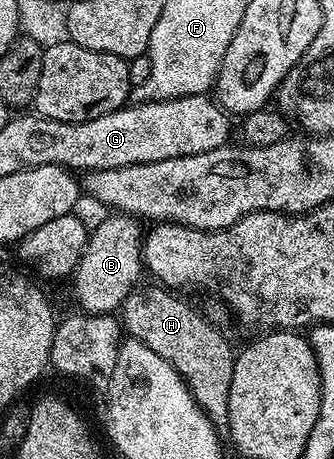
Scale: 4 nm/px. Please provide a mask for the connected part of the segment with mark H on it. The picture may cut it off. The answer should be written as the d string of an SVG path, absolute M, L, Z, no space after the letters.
M159 285L151 286L155 287L147 287L144 291L141 291L142 289L133 290L131 295L124 300L121 306L122 330L130 338L149 345L149 349L153 349L153 353L157 353L157 357L165 357L165 361L169 361L169 365L173 365L173 369L183 376L188 390L191 391L199 408L207 414L209 421L215 424L216 428L226 428L229 417L229 381L233 381L236 348L231 348L230 341L205 316L198 315L185 300L178 299L175 296L178 294Z

